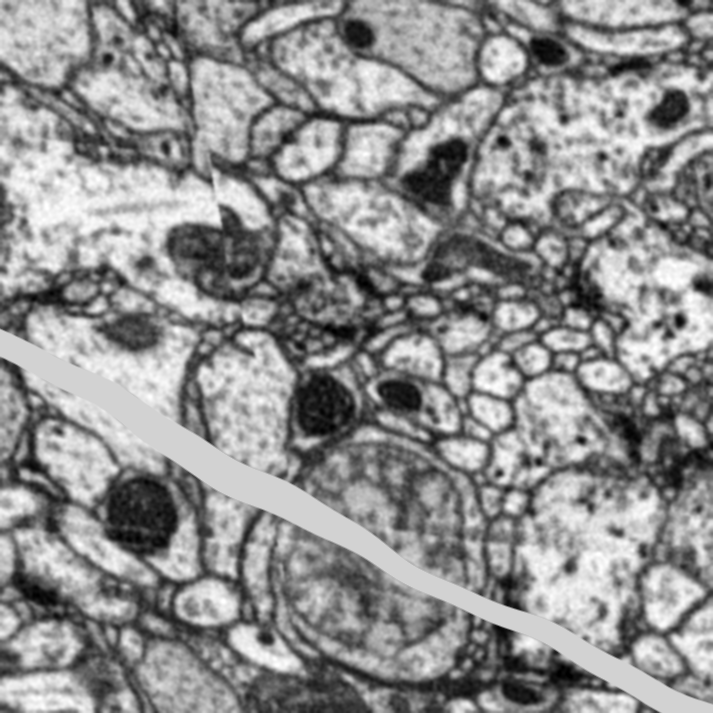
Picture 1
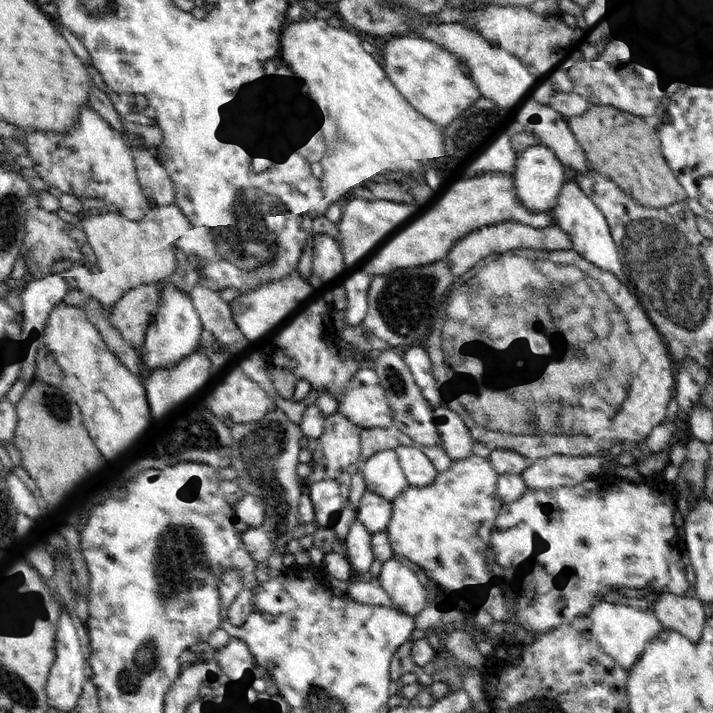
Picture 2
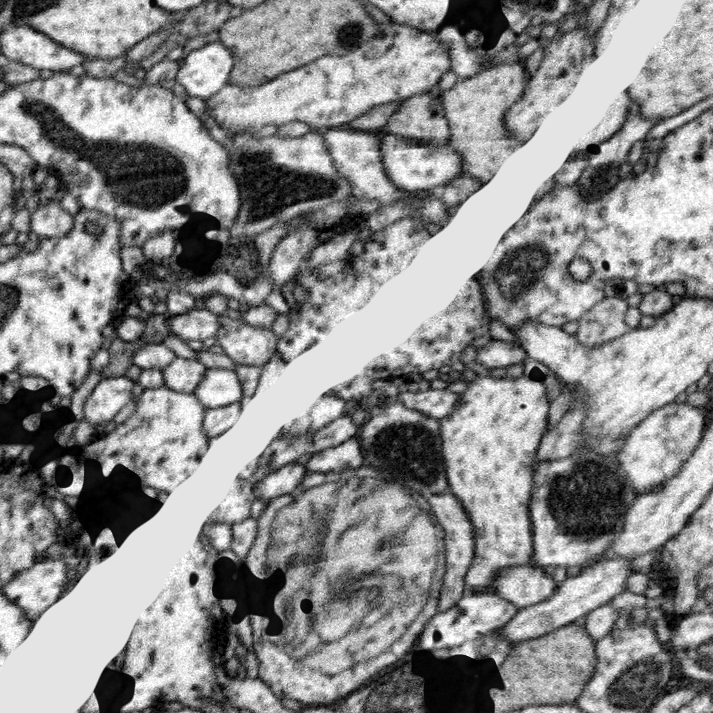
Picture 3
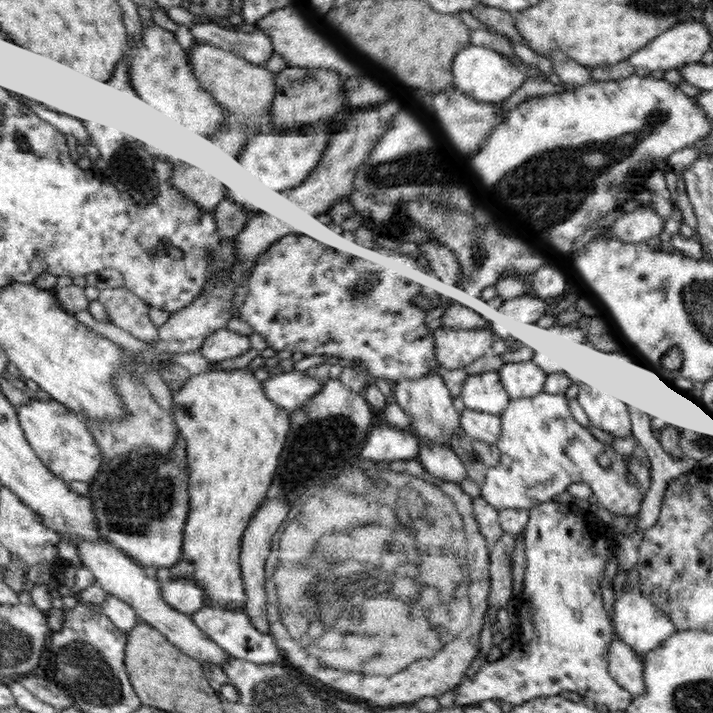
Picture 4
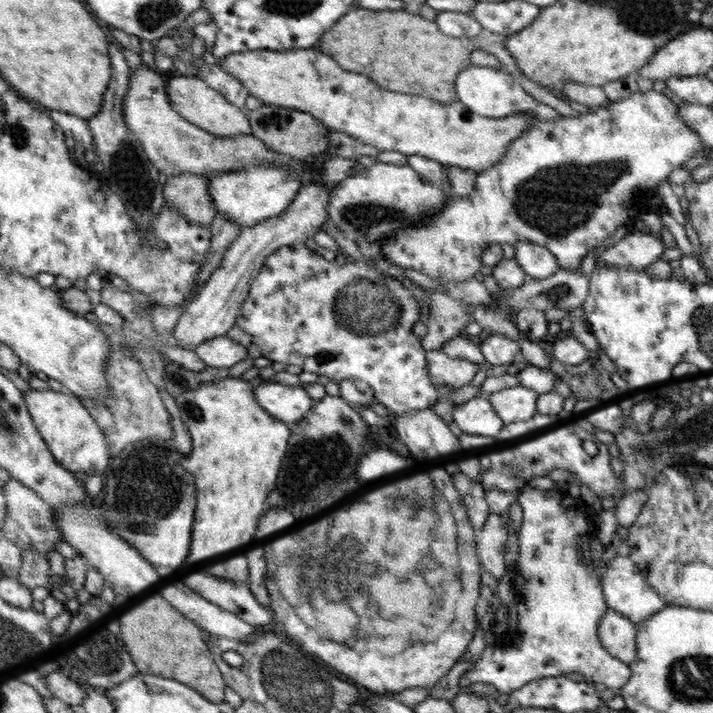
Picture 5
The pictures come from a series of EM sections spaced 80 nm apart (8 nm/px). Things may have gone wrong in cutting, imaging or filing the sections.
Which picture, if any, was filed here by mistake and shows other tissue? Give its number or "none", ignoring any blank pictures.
none

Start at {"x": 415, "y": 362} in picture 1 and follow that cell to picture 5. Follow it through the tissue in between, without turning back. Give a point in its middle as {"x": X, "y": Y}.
{"x": 430, "y": 439}

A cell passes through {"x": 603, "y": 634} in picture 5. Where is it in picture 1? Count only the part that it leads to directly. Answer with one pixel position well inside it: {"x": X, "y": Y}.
{"x": 651, "y": 653}

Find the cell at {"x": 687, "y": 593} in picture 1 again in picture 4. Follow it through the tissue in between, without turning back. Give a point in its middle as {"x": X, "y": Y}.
{"x": 641, "y": 624}

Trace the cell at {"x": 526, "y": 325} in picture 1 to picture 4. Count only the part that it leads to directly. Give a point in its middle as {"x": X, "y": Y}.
{"x": 517, "y": 313}

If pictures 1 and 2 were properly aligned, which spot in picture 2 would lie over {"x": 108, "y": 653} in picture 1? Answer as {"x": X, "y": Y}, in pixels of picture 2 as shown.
{"x": 586, "y": 83}

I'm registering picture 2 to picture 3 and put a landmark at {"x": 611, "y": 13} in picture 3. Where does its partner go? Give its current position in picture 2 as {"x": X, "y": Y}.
{"x": 24, "y": 123}

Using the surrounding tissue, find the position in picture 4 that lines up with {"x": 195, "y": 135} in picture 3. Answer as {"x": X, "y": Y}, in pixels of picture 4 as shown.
{"x": 489, "y": 152}

